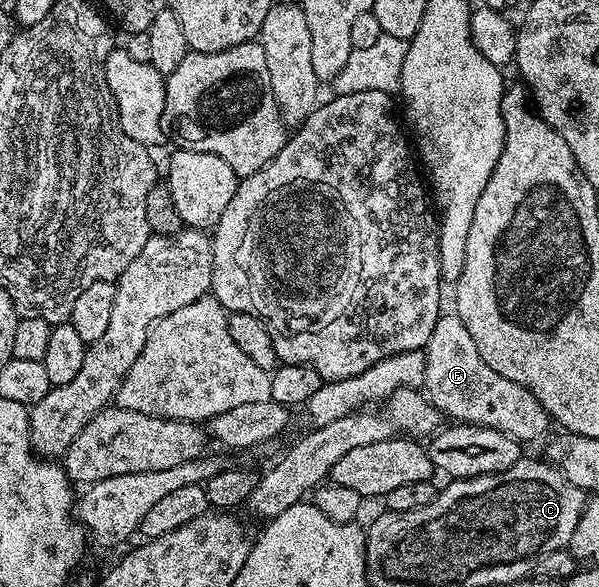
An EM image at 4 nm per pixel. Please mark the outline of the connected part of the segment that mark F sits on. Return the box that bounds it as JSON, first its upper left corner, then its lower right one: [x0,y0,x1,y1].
[423,311,550,443]

